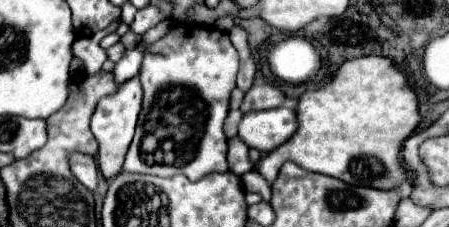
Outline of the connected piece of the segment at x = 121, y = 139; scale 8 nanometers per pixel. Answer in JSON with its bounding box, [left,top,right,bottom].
[91,78,143,180]

